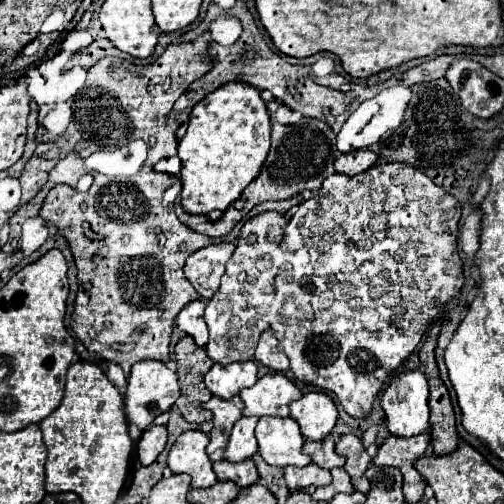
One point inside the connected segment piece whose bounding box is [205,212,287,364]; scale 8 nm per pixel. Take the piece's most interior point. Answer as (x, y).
(237, 314)

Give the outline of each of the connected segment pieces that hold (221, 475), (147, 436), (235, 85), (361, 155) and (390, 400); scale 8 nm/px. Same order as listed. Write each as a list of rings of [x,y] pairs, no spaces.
[[[251,458],[241,460],[241,462],[219,460],[219,462],[213,464],[213,470],[215,470],[215,474],[217,474],[217,478],[221,482],[229,480],[229,482],[235,482],[237,486],[241,486],[241,488],[253,486],[257,482],[257,478],[259,478],[255,462]]]
[[[151,426],[137,442],[137,456],[143,466],[149,466],[163,452],[167,442],[167,426]]]
[[[227,82],[219,86],[215,92],[207,94],[191,112],[189,128],[179,142],[179,158],[181,158],[181,206],[189,214],[209,214],[211,210],[225,212],[229,204],[233,204],[241,192],[259,176],[259,170],[269,154],[269,132],[271,120],[267,106],[261,98],[261,92],[243,82]]]
[[[355,150],[349,154],[343,154],[335,160],[335,172],[339,174],[347,174],[347,176],[355,176],[365,172],[367,168],[371,168],[377,160],[377,154],[371,150]]]
[[[405,370],[399,372],[391,378],[387,390],[381,396],[381,408],[385,412],[385,420],[387,420],[387,428],[393,436],[415,436],[419,432],[429,432],[431,424],[429,424],[429,386],[427,386],[427,378],[423,372],[419,370]]]

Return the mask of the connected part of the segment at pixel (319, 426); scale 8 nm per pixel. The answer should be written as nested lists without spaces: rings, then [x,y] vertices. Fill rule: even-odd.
[[[309,392],[289,404],[291,416],[301,426],[301,434],[311,440],[323,440],[337,422],[337,406],[323,392]]]

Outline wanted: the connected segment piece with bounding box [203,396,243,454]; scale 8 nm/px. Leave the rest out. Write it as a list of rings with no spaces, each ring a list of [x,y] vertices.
[[[213,396],[209,402],[203,404],[203,408],[209,408],[213,412],[213,428],[209,432],[209,446],[207,446],[207,452],[213,454],[215,450],[219,450],[219,446],[225,446],[225,440],[229,438],[233,424],[241,418],[243,402],[239,396],[233,396],[231,400]]]

